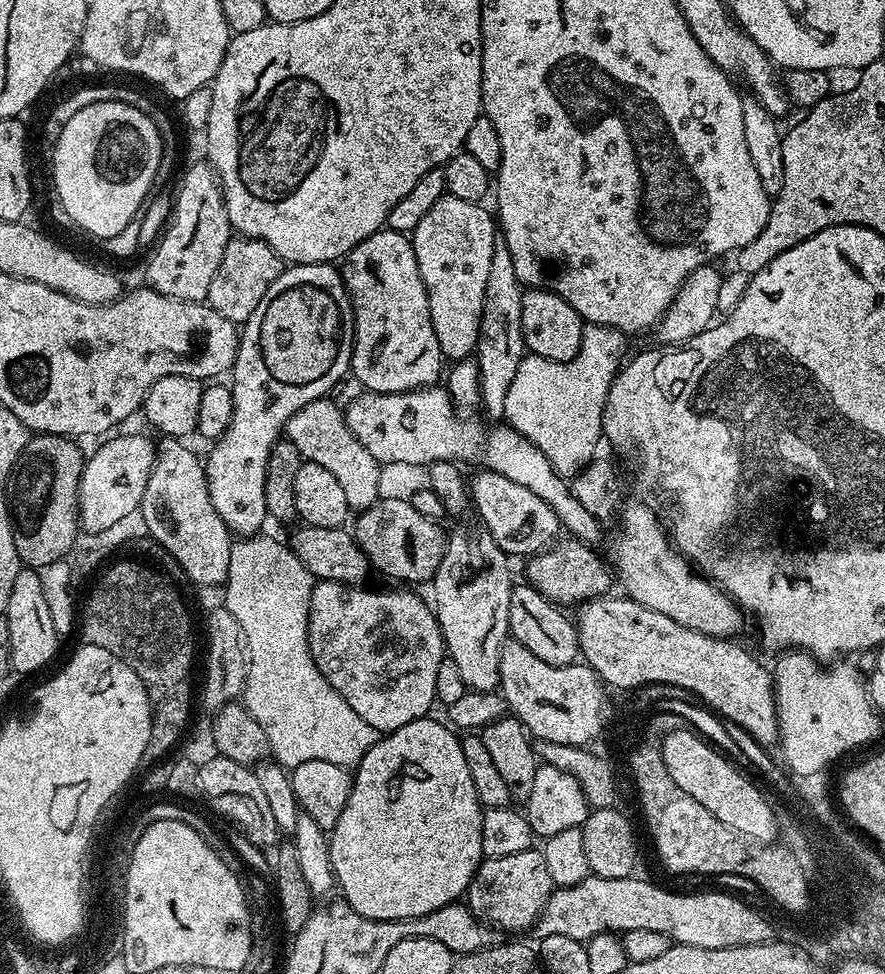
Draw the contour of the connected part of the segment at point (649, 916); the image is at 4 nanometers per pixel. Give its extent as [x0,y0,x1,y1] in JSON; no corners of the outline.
[534,875,770,947]

